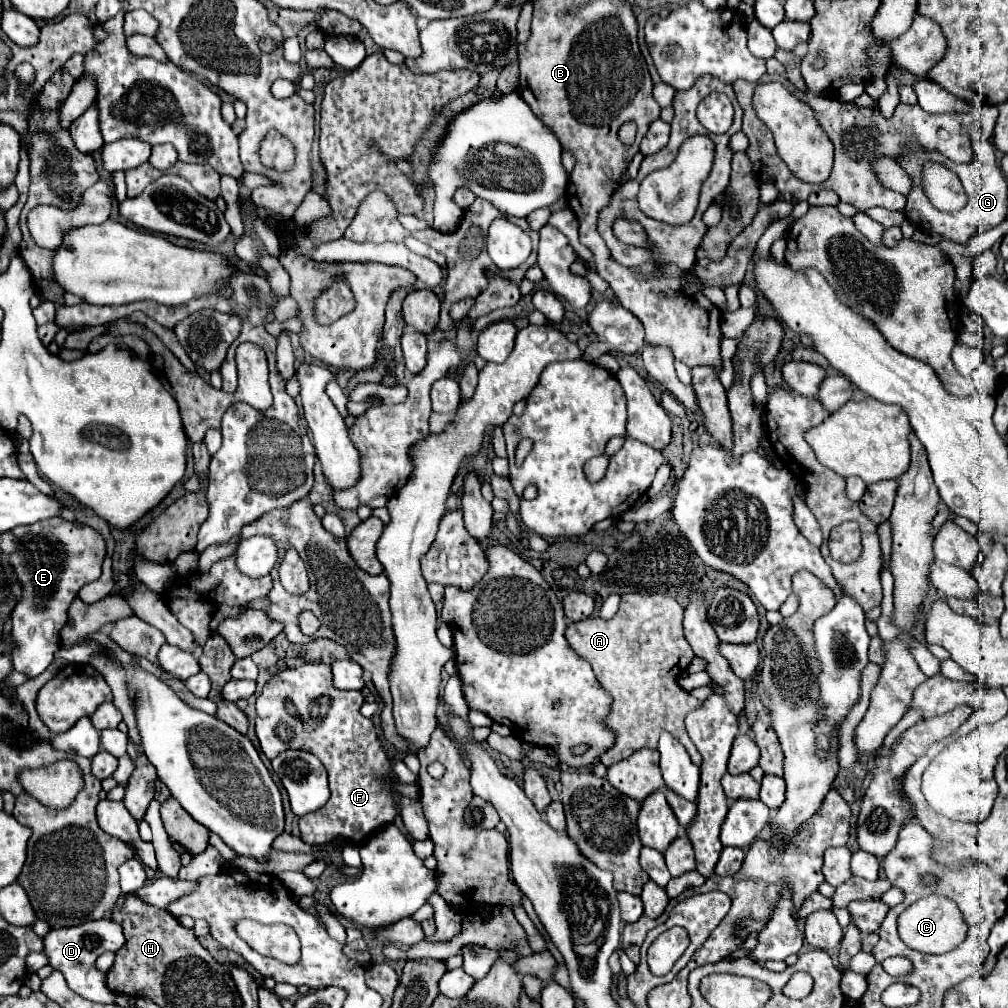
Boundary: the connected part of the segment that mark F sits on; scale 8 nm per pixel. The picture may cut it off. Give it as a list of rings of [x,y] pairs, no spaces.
[[[305,663],[275,673],[255,701],[255,731],[267,759],[287,749],[301,749],[313,753],[329,773],[331,799],[317,813],[299,819],[301,839],[309,845],[323,845],[337,837],[361,845],[369,835],[393,823],[399,813],[395,793],[385,783],[391,761],[377,739],[373,721],[359,711],[363,703],[361,691],[337,691],[333,687],[333,673],[325,663]]]

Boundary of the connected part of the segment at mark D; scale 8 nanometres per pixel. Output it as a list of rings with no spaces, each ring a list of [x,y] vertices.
[[[105,917],[99,921],[85,921],[81,925],[61,927],[53,929],[49,935],[45,935],[45,955],[49,957],[49,963],[63,973],[67,985],[79,993],[81,997],[95,1001],[95,1003],[115,1003],[115,993],[107,989],[105,985],[105,973],[95,969],[95,959],[101,953],[107,951],[119,951],[125,945],[123,929],[117,921]]]

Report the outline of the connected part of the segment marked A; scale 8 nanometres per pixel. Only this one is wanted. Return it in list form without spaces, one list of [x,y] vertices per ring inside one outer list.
[[[627,593],[623,595],[615,617],[589,617],[567,627],[565,637],[569,645],[593,665],[597,679],[613,697],[609,727],[615,731],[617,739],[613,749],[601,755],[603,765],[609,767],[637,749],[657,747],[661,731],[669,731],[677,741],[681,741],[695,765],[701,763],[701,755],[683,725],[685,715],[699,707],[701,701],[677,685],[677,665],[679,673],[683,673],[695,657],[693,649],[685,641],[681,621],[683,607],[673,597]]]

